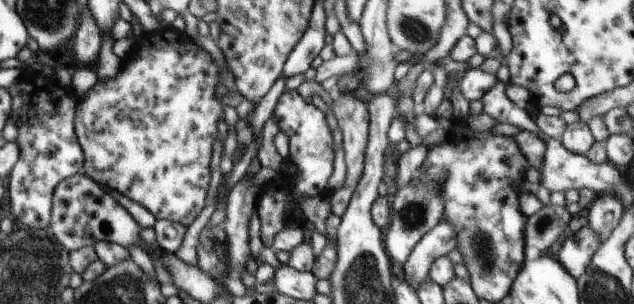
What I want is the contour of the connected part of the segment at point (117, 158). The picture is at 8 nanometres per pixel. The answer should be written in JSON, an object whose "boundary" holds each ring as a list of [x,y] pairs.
{"boundary":[[[163,26],[165,32],[151,32],[148,37],[161,38],[161,40],[169,40],[163,44],[151,44],[149,41],[144,43],[147,45],[143,56],[133,56],[127,58],[120,68],[119,74],[113,81],[102,81],[99,79],[95,85],[89,89],[83,96],[79,96],[78,116],[75,121],[78,137],[82,142],[85,151],[85,169],[84,174],[92,178],[101,186],[108,186],[111,190],[117,190],[119,194],[127,196],[129,200],[137,202],[150,210],[156,219],[167,219],[171,222],[181,223],[188,227],[203,210],[206,205],[207,189],[211,178],[209,163],[213,150],[213,142],[218,136],[217,122],[224,118],[223,108],[225,107],[215,95],[215,88],[221,84],[219,79],[219,66],[213,61],[213,58],[205,49],[202,49],[193,39],[189,38],[184,31],[177,32],[173,28]]]}

